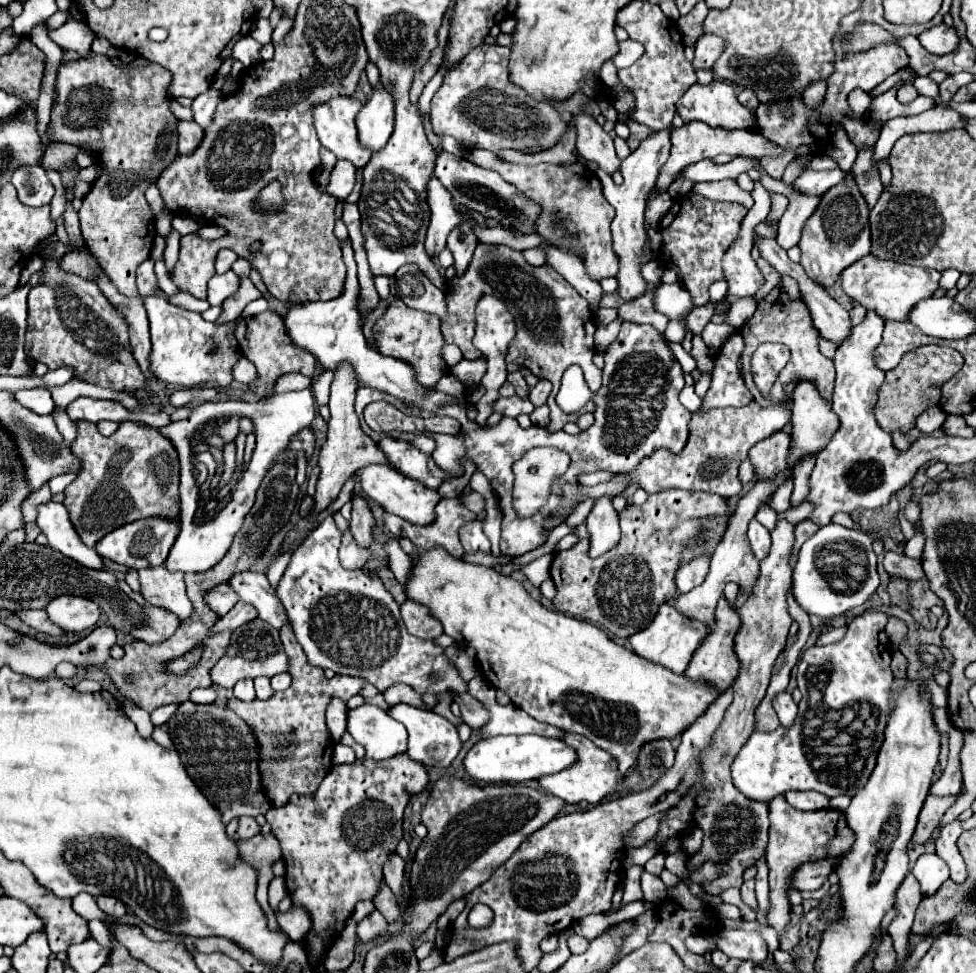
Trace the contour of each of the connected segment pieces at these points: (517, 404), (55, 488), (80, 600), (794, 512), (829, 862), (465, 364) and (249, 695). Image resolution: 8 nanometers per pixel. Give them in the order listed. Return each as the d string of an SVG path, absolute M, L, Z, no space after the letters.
M513 395L509 399L499 399L499 403L495 403L495 411L507 415L507 417L517 417L521 413L531 413L535 407L533 403L527 399L527 397L519 397L519 395Z
M71 473L61 475L61 477L55 477L55 479L51 481L51 495L57 495L57 493L65 491L65 487L67 487L69 483L73 483L73 479L75 479L75 475L71 475Z
M59 595L45 607L45 611L53 623L71 633L91 629L101 615L95 601L77 595Z
M803 502L800 507L789 508L785 513L781 515L781 519L786 519L791 522L793 525L801 522L802 520L809 517L809 515L813 512L812 503Z
M827 857L827 859L821 859L821 861L815 861L815 863L805 863L803 867L799 867L799 871L795 871L795 879L793 881L793 887L799 889L799 891L813 891L813 889L819 889L829 873L833 873L839 865L841 857Z
M463 359L461 363L457 363L455 367L451 367L451 373L463 383L463 385L479 385L479 379L483 377L483 371L487 369L487 359L479 359L479 361L467 361Z
M243 679L233 687L233 693L237 699L241 701L253 701L255 699L255 689L253 689L253 681L251 679Z

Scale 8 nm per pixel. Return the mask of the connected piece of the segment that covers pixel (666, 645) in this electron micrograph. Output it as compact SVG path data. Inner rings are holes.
M663 603L659 613L655 615L653 623L647 629L631 635L629 643L631 643L631 647L637 655L641 655L645 659L651 659L653 663L663 663L671 671L683 673L705 633L707 633L707 629L701 623L691 623L685 615L679 615L679 611L675 611L673 605Z

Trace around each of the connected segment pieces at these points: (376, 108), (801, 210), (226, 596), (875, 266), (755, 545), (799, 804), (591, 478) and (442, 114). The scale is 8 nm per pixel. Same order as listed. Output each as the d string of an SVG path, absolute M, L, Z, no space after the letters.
M379 79L377 87L373 87L373 95L367 99L363 109L357 115L359 143L371 151L379 151L385 147L395 127L395 103L391 91Z
M761 175L759 177L761 185L773 193L781 193L789 199L789 207L783 213L781 221L779 221L779 235L777 235L777 243L783 249L791 249L793 245L799 243L801 239L801 231L805 221L815 213L815 209L821 203L821 195L805 195L799 189L783 183L783 181L775 181L769 175Z
M223 583L223 585L215 587L211 593L207 593L207 605L219 615L227 615L235 607L237 601L239 601L239 597L229 587L229 583Z
M867 255L847 267L841 275L841 283L845 293L855 299L859 305L877 311L885 319L893 321L907 321L911 309L923 301L933 297L933 293L939 287L939 271L931 271L925 267L911 267L911 265L899 265L899 263L887 263L881 259L873 259L873 255Z
M753 519L749 523L749 541L751 541L751 549L757 561L763 561L771 549L771 535L765 527L761 527L761 523L757 519Z
M789 791L785 795L787 803L791 803L795 809L801 811L819 811L819 809L827 809L829 807L829 799L825 795L819 795L815 791Z
M595 471L595 473L585 473L583 477L579 475L579 483L581 485L599 485L599 483L605 483L611 477L613 475L609 471Z
M481 43L445 75L443 85L431 101L431 125L435 135L451 135L465 149L489 149L493 153L499 149L521 151L535 145L549 149L561 139L567 131L567 123L561 121L557 109L531 99L507 79L509 53L509 47Z

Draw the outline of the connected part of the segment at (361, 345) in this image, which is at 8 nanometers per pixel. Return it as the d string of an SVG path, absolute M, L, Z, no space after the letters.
M347 241L347 243L341 243L341 249L343 249L345 265L349 265L345 293L341 293L333 301L295 303L285 317L285 327L287 327L291 341L297 347L313 353L323 363L323 367L327 367L327 369L337 367L341 361L351 363L353 369L357 371L359 385L363 385L363 387L367 385L367 387L387 391L389 395L395 395L409 405L413 403L413 405L417 405L425 411L437 411L443 403L451 403L451 397L447 397L445 393L431 391L431 389L419 385L413 377L411 367L407 367L407 363L403 363L399 359L385 357L379 351L373 351L373 349L367 347L367 341L365 341L363 331L361 331L361 317L359 317L357 307L355 307L359 285L357 285L357 267L355 267L355 259L353 259L353 247Z

